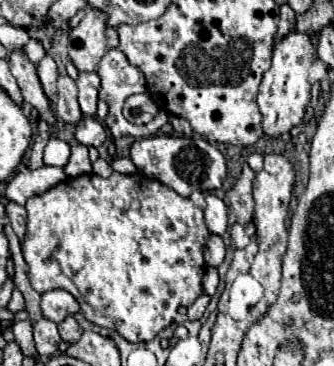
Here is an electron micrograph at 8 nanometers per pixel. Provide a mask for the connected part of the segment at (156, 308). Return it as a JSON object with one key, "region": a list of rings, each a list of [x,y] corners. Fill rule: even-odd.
{"region":[[[89,173],[65,179],[49,191],[31,197],[25,209],[29,217],[23,257],[29,265],[33,289],[37,293],[65,289],[73,297],[85,297],[91,307],[83,313],[95,325],[115,329],[135,343],[149,341],[173,323],[181,307],[193,305],[203,295],[203,247],[209,237],[203,211],[191,199],[183,199],[173,189],[159,185],[159,181],[121,173],[103,179]]]}

